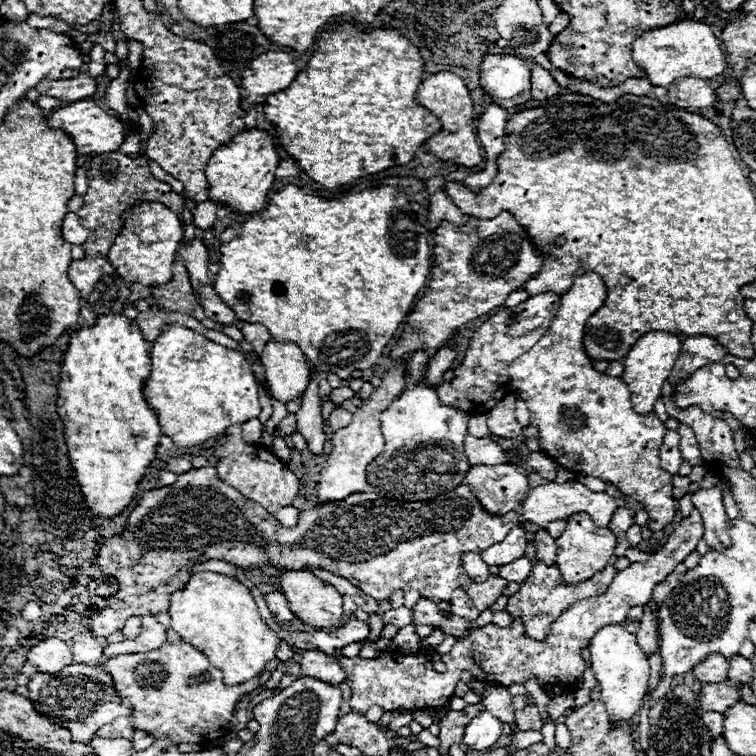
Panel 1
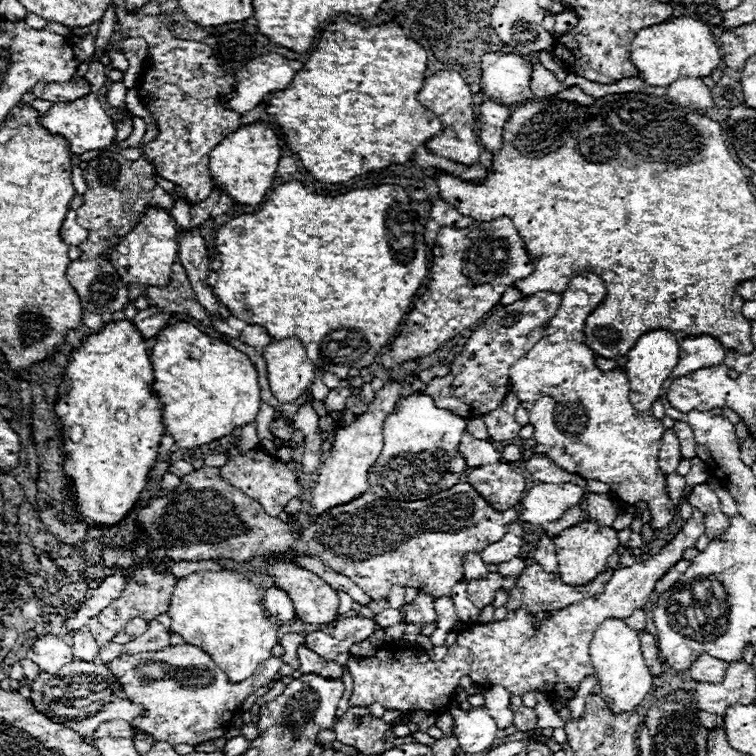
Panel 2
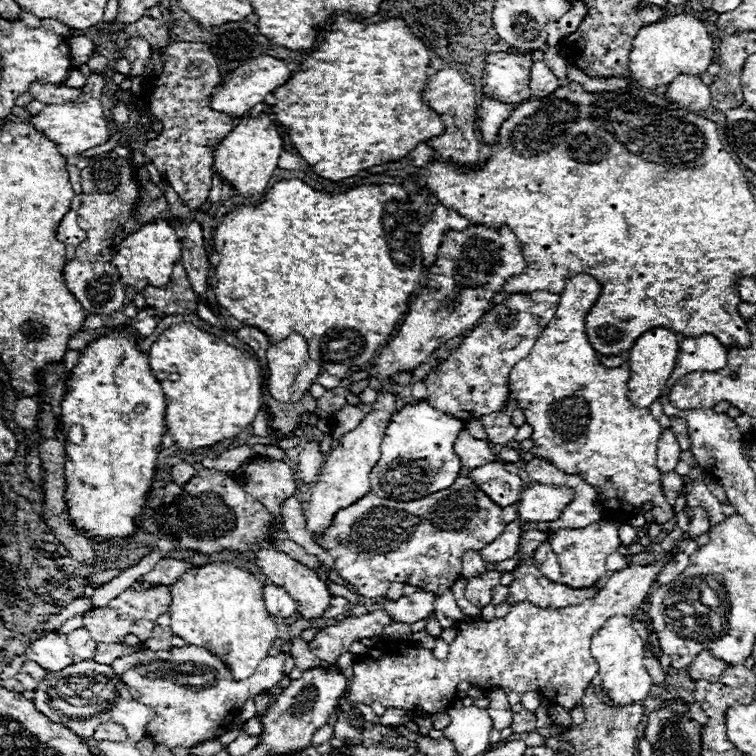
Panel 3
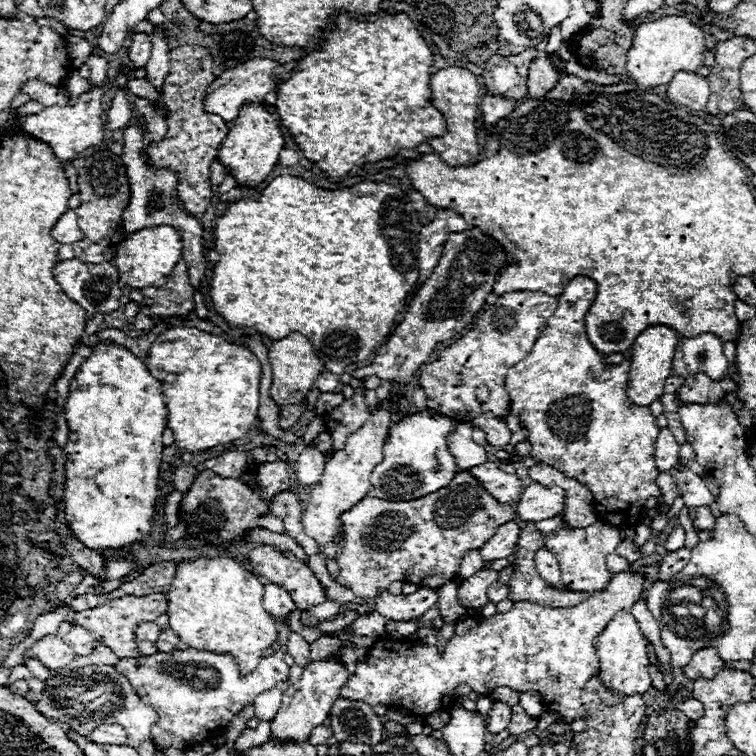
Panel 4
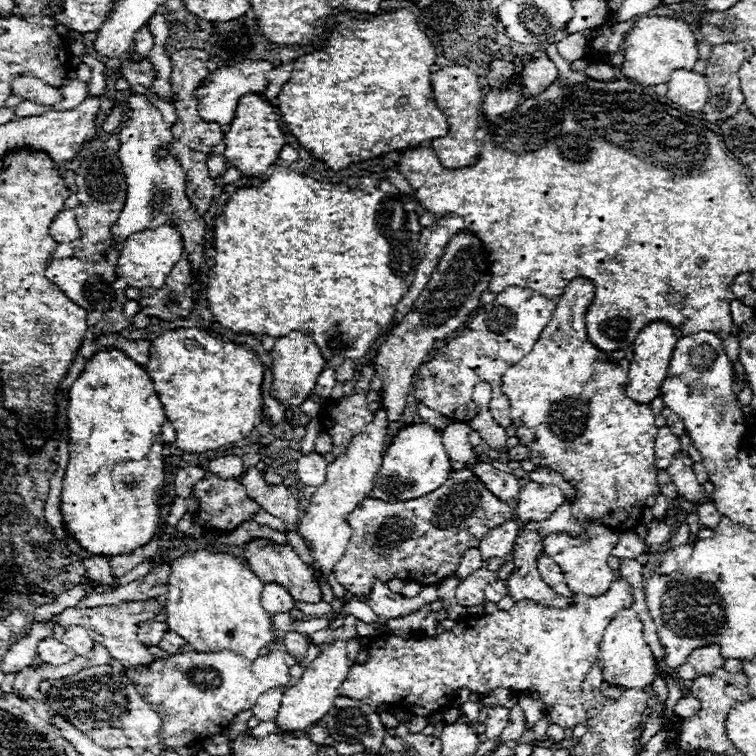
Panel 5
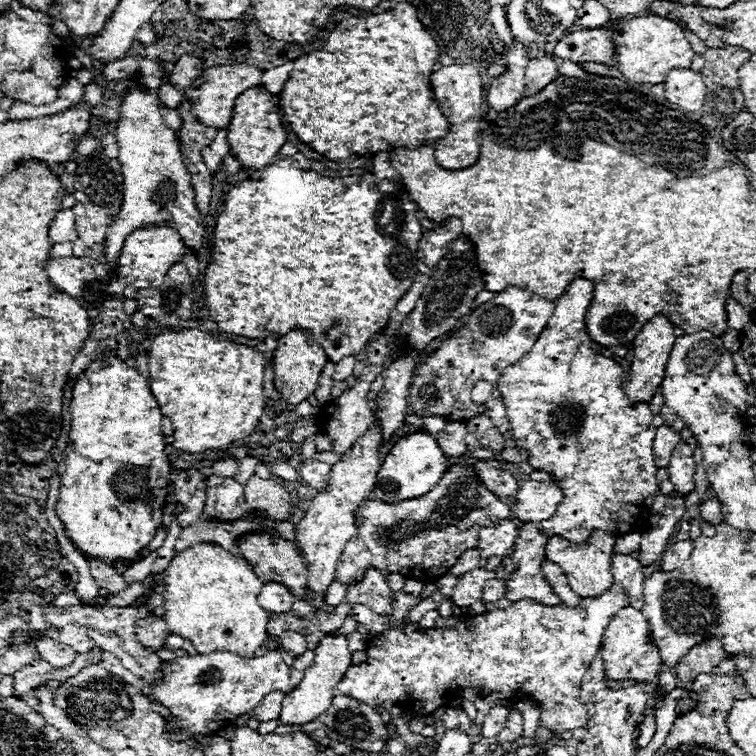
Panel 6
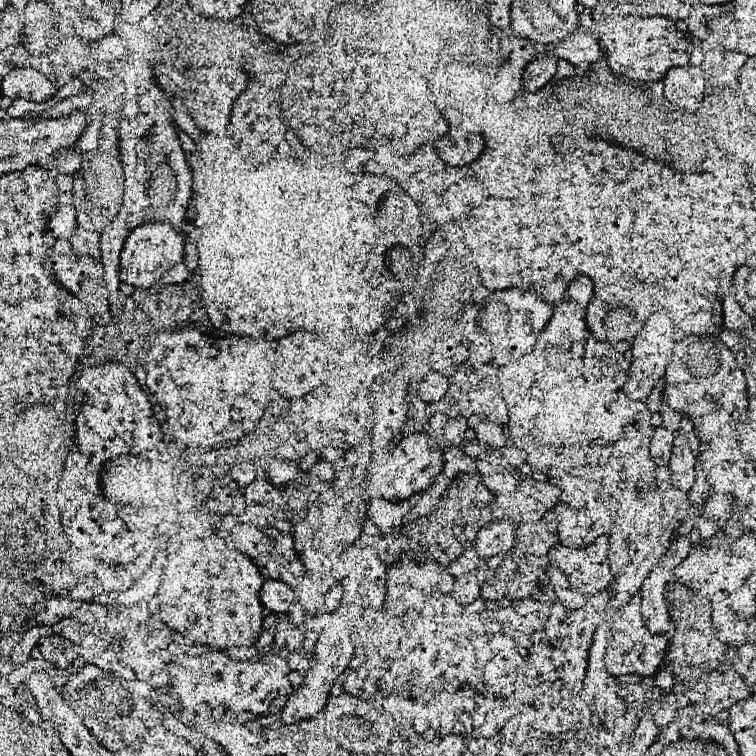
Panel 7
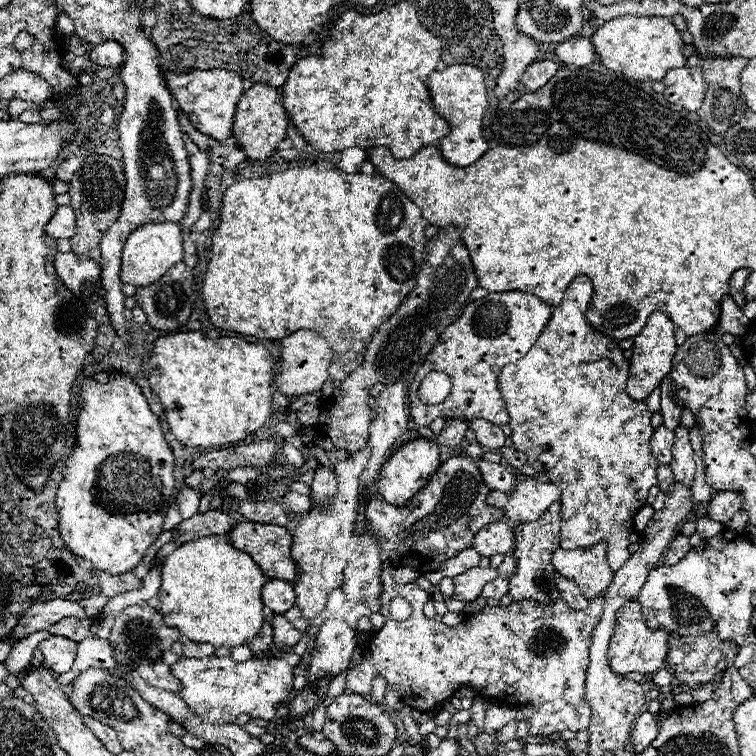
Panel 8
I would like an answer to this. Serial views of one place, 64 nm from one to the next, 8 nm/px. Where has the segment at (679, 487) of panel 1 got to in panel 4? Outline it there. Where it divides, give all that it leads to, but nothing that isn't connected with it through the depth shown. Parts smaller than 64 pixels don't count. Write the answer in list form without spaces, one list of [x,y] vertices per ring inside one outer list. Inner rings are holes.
[[[660,472],[658,476],[658,486],[662,490],[662,496],[664,496],[664,502],[670,506],[678,496],[680,496],[680,490],[676,486],[676,480],[672,478],[670,472]]]

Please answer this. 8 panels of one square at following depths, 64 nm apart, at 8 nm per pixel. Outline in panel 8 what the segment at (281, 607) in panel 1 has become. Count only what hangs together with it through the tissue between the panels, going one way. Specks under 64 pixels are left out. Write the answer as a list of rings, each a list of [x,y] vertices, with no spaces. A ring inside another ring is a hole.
[[[266,580],[262,588],[262,602],[274,614],[284,614],[294,606],[296,594],[290,582],[286,580]]]

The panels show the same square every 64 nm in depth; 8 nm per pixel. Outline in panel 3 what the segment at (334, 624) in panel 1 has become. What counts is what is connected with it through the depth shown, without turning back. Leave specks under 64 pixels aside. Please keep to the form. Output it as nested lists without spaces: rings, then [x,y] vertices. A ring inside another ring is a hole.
[[[258,550],[256,552],[256,564],[260,566],[260,572],[272,582],[272,584],[278,584],[282,588],[286,588],[286,592],[290,592],[290,596],[294,598],[296,602],[296,608],[298,608],[298,614],[306,620],[312,620],[312,618],[322,618],[330,606],[330,600],[332,600],[332,594],[328,590],[328,586],[324,584],[324,580],[320,580],[316,576],[316,572],[312,572],[310,568],[302,566],[300,562],[292,560],[288,554],[284,552],[276,552],[276,550]]]

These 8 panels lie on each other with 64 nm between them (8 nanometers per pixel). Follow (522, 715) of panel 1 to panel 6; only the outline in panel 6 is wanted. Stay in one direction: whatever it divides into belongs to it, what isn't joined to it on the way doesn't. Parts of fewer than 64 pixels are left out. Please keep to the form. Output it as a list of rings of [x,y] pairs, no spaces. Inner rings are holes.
[[[510,710],[506,728],[502,728],[502,732],[496,736],[496,742],[498,744],[504,744],[504,742],[518,740],[520,736],[522,736],[522,716],[520,716],[518,710]]]

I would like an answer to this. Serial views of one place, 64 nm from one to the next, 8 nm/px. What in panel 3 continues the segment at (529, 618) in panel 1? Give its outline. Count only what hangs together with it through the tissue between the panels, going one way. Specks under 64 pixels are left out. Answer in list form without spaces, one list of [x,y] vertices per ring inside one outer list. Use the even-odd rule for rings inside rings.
[[[526,530],[522,534],[522,548],[518,550],[518,560],[520,560],[520,566],[516,568],[514,572],[514,582],[510,584],[510,594],[508,594],[508,604],[518,604],[518,602],[530,602],[538,608],[564,608],[564,606],[574,606],[574,604],[580,604],[582,600],[586,598],[592,598],[596,592],[598,592],[598,586],[596,588],[570,588],[566,584],[560,584],[560,582],[552,582],[548,580],[540,570],[538,566],[534,564],[532,556],[536,552],[536,548],[548,538],[546,532],[538,532],[538,530]]]

